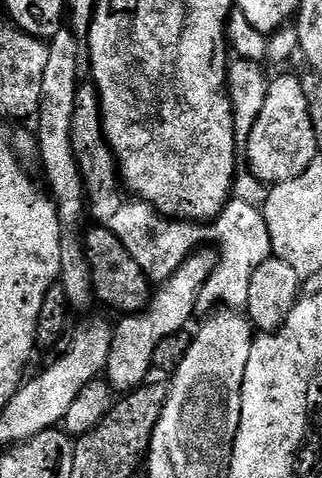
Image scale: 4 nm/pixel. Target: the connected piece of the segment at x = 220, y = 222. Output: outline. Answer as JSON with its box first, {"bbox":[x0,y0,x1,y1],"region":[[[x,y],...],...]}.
{"bbox":[199,197,273,312],"region":[[[232,197],[229,198],[228,204],[224,207],[224,212],[216,216],[211,227],[213,241],[224,243],[224,248],[221,249],[220,255],[218,251],[218,262],[213,266],[212,275],[206,281],[206,285],[200,290],[199,310],[211,312],[213,310],[211,307],[215,303],[225,303],[228,306],[225,308],[228,309],[247,308],[250,297],[250,277],[254,277],[254,269],[258,269],[258,265],[262,265],[267,259],[273,258],[272,242],[269,230],[266,229],[263,210],[259,206],[256,207]]]}

